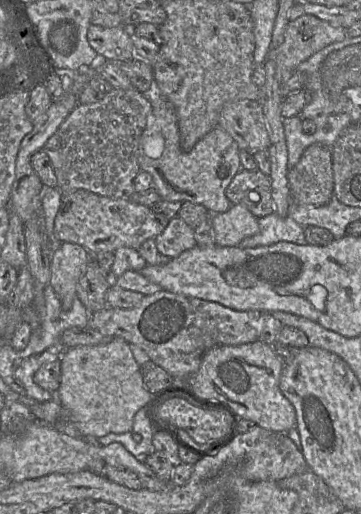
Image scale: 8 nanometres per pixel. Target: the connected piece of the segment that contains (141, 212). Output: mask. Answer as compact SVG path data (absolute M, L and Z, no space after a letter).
M77 189L61 192L59 210L54 220L54 236L60 242L75 243L91 255L101 251L114 252L120 247L138 250L141 244L163 232L169 218L130 199L115 199Z

